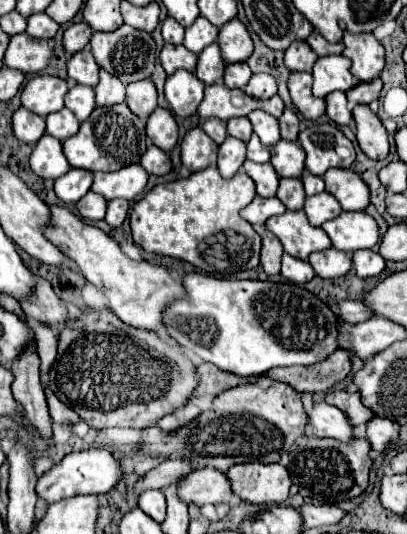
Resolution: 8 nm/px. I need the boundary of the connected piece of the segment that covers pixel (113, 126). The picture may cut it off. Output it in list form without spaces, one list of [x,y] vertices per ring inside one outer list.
[[[126,103],[100,109],[96,107],[92,115],[80,125],[80,131],[62,143],[64,155],[70,167],[96,171],[118,171],[126,165],[138,163],[146,151],[146,121],[136,117]]]

